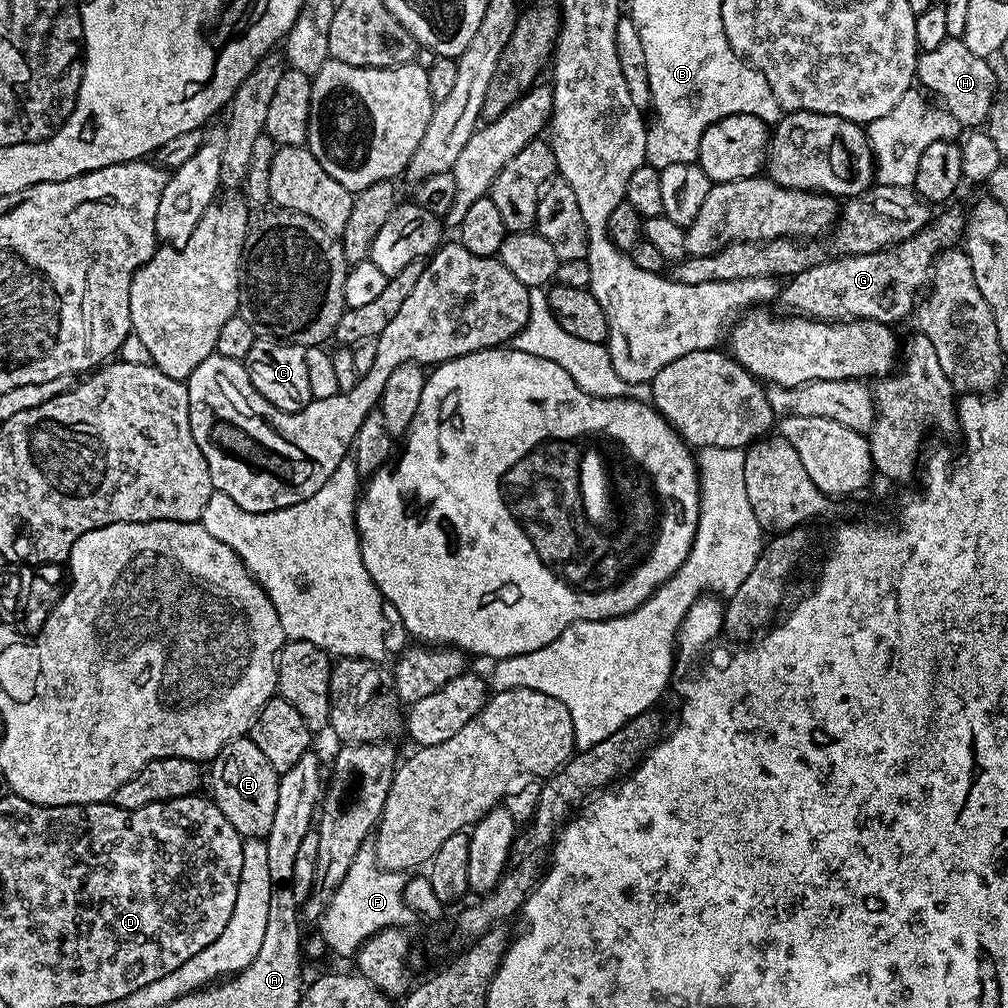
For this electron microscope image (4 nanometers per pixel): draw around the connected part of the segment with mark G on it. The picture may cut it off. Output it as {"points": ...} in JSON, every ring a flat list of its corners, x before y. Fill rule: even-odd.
{"points":[[952,208,949,212,933,215,928,225,914,238,906,238,906,242,891,244,888,248,878,250,874,254,854,254,853,256,837,255,837,260,825,259,823,264,815,264,791,277,788,284,779,289,779,303,784,303,789,313,807,316,814,320,877,320,889,326,895,320,904,320,913,315,914,305,918,297,925,291,934,271,937,256,948,248,955,248,961,243,964,235,966,216,963,211]]}

